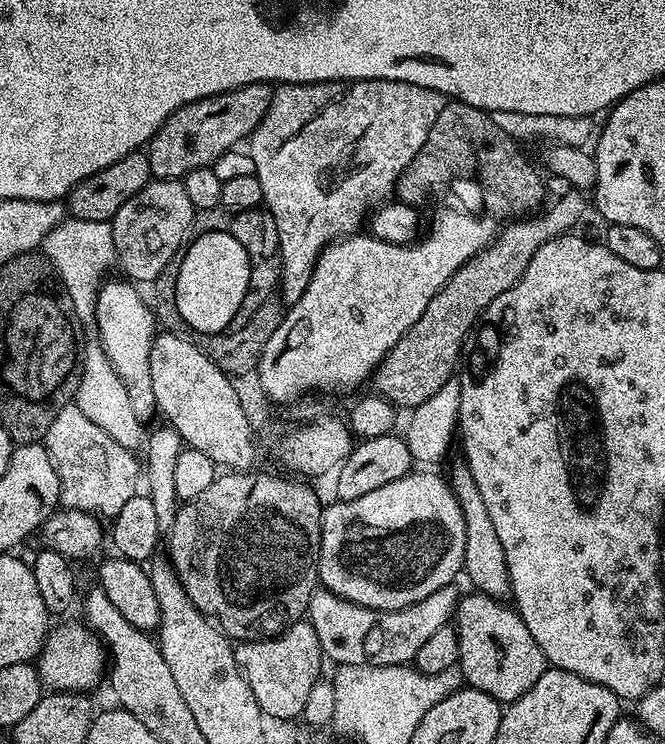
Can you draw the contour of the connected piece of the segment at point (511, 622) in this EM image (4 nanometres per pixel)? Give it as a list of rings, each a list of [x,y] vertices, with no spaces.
[[[475,590],[469,593],[469,596],[468,593],[461,595],[454,613],[460,655],[458,671],[467,687],[482,690],[507,706],[522,698],[522,694],[526,694],[526,690],[542,678],[546,667],[544,655],[515,607],[509,606],[503,599],[484,596]]]

